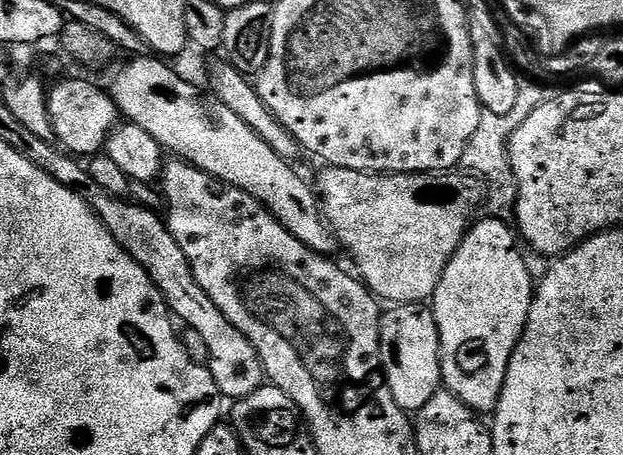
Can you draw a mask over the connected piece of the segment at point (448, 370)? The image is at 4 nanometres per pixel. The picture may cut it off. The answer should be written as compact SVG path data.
M480 217L468 229L457 252L453 252L441 276L441 284L437 284L433 299L435 323L439 329L439 359L443 386L479 416L490 415L501 396L505 372L509 368L509 360L517 344L523 339L523 329L527 327L533 297L531 270L519 251L520 243L517 241L516 231L499 217L486 217Z

